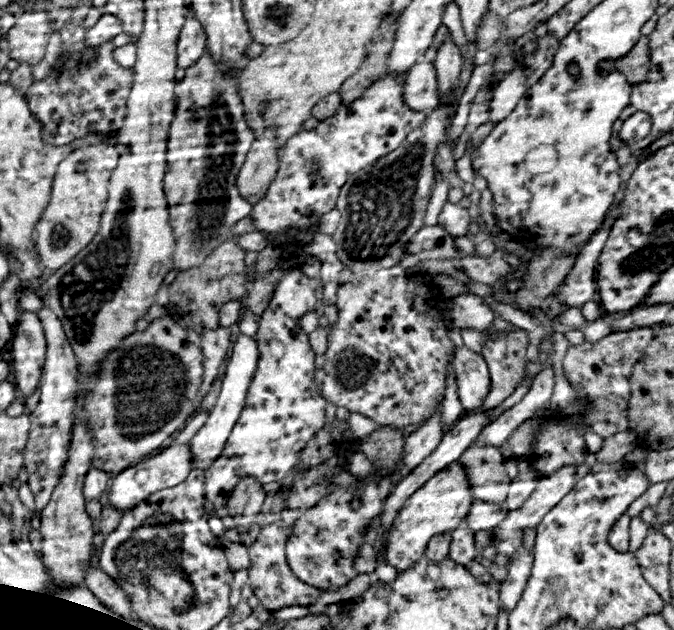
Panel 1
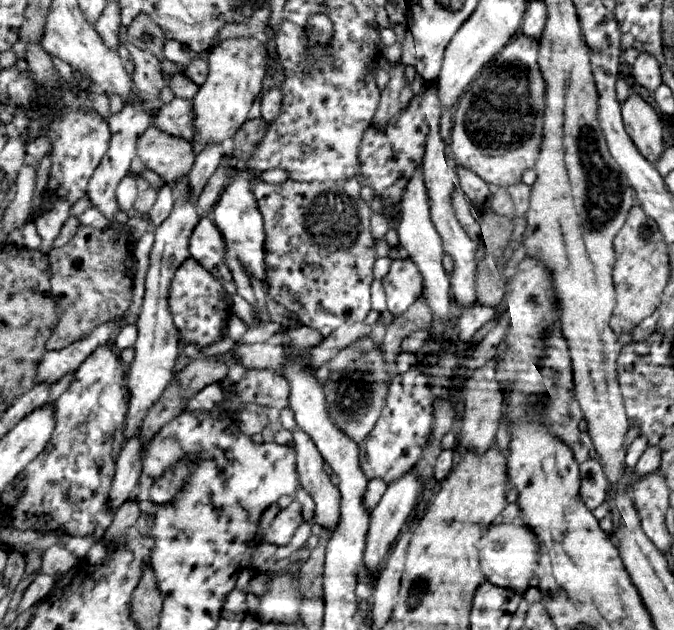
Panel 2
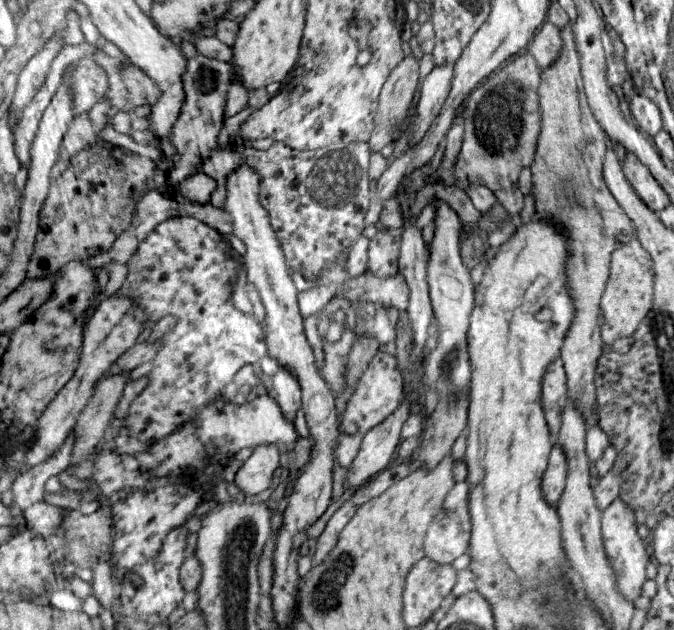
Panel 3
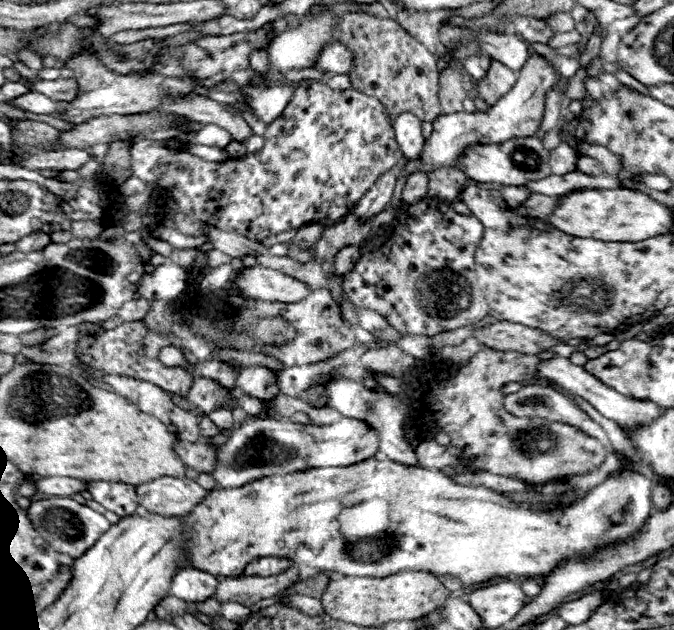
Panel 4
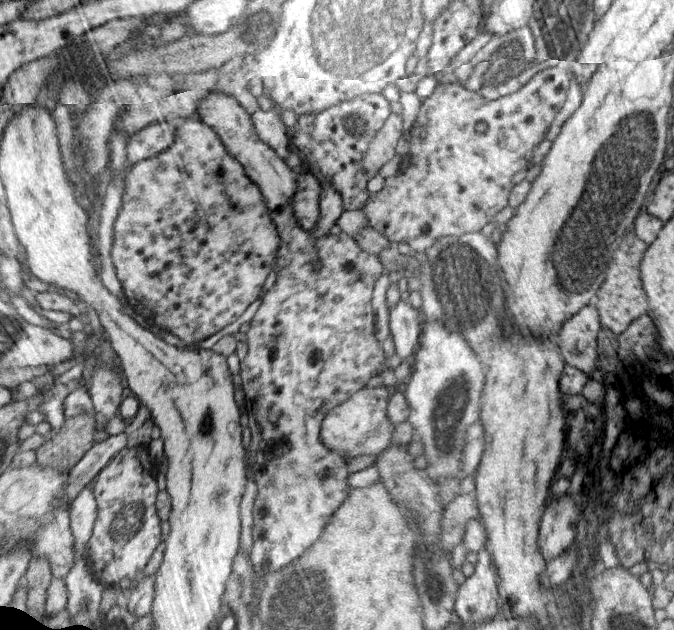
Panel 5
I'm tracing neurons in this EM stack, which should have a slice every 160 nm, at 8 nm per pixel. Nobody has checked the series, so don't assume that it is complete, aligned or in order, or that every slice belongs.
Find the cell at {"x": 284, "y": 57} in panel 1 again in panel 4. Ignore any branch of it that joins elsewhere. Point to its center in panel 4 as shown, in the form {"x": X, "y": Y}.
{"x": 49, "y": 422}

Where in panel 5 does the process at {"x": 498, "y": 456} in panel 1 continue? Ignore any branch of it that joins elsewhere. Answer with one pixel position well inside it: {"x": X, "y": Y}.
{"x": 54, "y": 4}

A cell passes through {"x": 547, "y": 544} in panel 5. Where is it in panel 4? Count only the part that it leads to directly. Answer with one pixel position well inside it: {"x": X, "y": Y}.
{"x": 189, "y": 584}

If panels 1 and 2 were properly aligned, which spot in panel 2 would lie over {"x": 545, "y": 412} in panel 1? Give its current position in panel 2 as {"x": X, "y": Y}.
{"x": 136, "y": 242}

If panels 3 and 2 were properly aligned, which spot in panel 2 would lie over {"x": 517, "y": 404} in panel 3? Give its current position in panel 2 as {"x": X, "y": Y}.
{"x": 546, "y": 427}

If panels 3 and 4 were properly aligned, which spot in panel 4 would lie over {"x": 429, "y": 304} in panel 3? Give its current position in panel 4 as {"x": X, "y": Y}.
{"x": 336, "y": 422}

